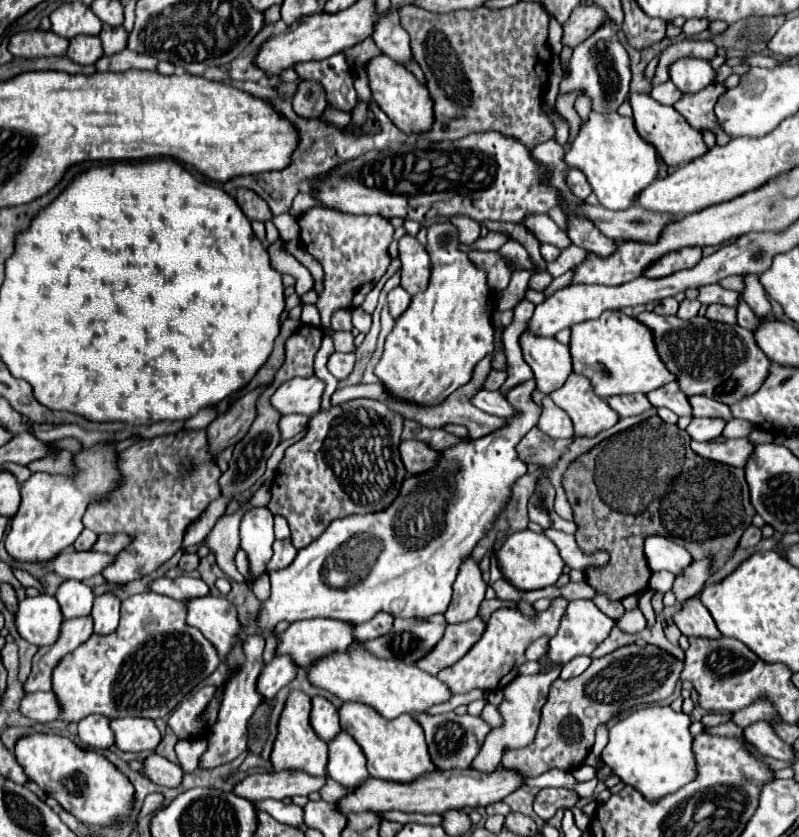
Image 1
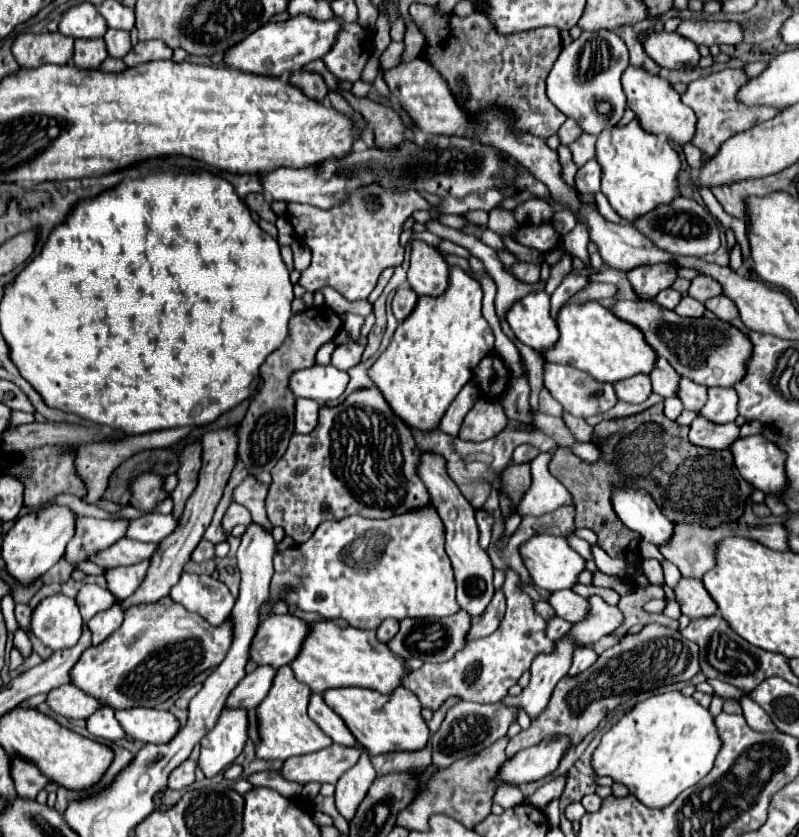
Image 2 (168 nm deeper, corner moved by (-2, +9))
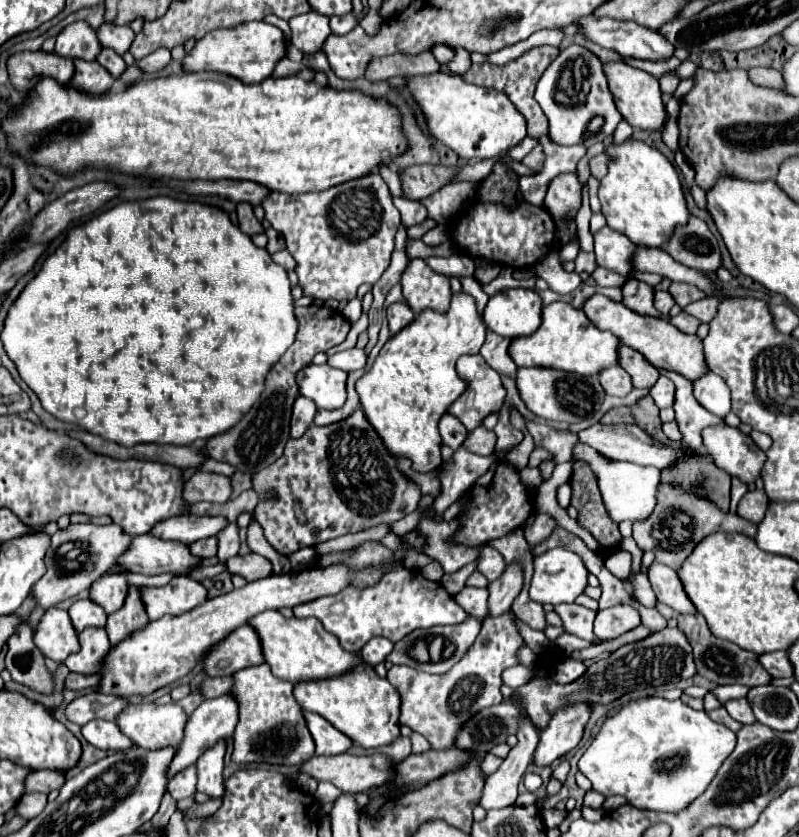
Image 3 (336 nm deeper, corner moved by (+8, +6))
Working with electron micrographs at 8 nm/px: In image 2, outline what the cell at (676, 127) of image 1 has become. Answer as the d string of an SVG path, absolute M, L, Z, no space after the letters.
M629 66L623 74L623 90L627 94L627 106L635 112L641 128L645 128L649 134L667 134L669 140L681 146L693 140L697 116L689 106L681 102L679 94L671 88L667 80L663 80L661 76L653 76L641 68Z

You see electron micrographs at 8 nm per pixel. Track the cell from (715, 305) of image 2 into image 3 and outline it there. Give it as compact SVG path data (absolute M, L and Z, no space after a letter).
M705 297L705 299L699 299L699 301L691 303L691 305L687 305L685 311L689 315L697 317L703 323L711 323L711 319L717 313L717 305L719 305L719 299L717 297Z

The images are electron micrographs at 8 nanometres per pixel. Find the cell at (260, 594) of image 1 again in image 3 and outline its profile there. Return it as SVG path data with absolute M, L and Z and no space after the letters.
M373 637L363 649L361 649L361 659L365 659L365 663L369 665L377 665L383 663L385 657L391 653L393 643L385 637Z

